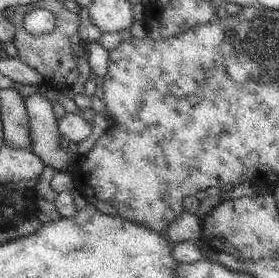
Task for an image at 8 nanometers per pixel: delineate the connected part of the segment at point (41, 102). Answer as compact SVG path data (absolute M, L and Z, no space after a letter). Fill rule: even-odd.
M16 85L23 93L31 127L31 152L35 153L44 166L63 171L71 152L60 145L61 135L57 128L57 119L53 113L53 102L43 97L36 89Z

